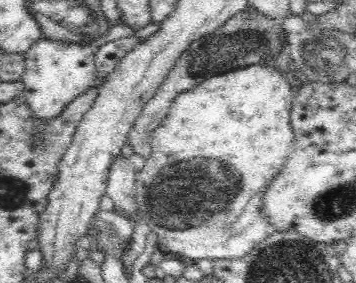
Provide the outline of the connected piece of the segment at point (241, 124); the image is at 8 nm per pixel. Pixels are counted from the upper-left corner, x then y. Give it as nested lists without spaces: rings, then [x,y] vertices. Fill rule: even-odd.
[[[252,63],[251,66],[232,70],[224,75],[215,75],[204,80],[199,86],[186,90],[174,98],[170,106],[169,115],[159,124],[159,127],[151,134],[151,156],[146,164],[137,173],[135,180],[135,196],[138,211],[141,218],[150,226],[150,229],[158,236],[158,242],[164,250],[169,250],[179,255],[179,259],[194,263],[201,259],[217,261],[220,259],[243,258],[248,251],[273,232],[268,221],[263,218],[260,203],[265,191],[269,188],[277,174],[281,172],[283,164],[291,154],[293,146],[293,131],[290,124],[291,104],[293,104],[293,89],[287,79],[275,69],[265,64]],[[227,178],[241,178],[239,188],[233,186],[231,192],[227,192]]]

